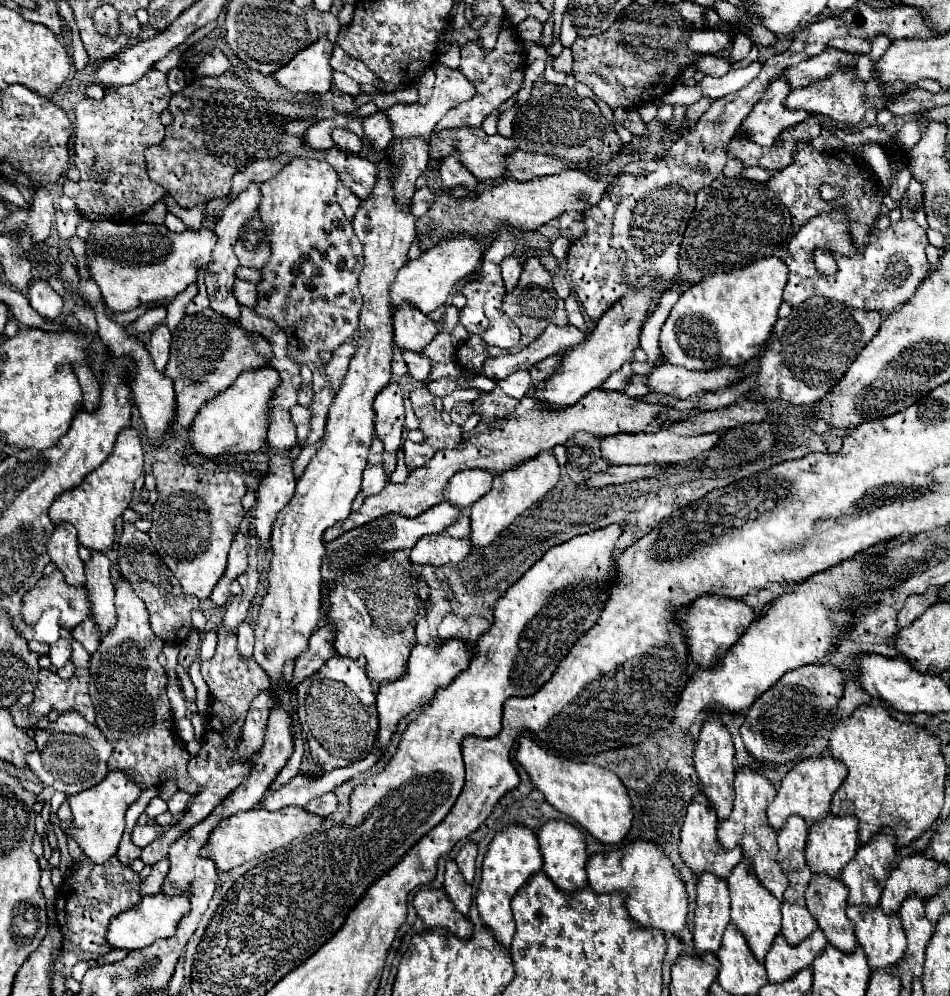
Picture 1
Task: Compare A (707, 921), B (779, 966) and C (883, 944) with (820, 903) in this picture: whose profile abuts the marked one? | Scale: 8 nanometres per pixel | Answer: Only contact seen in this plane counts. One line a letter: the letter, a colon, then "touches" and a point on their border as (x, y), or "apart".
A: apart
B: touches (824, 934)
C: touches (852, 923)

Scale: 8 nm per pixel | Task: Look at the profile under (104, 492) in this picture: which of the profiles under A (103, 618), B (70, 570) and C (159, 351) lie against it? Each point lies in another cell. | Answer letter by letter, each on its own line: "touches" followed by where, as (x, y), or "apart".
A: touches (98, 550)
B: touches (72, 525)
C: apart

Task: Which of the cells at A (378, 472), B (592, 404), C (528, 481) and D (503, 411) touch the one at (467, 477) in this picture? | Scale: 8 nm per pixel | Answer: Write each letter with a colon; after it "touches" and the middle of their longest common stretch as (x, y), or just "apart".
A: apart
B: touches (465, 469)
C: touches (486, 492)
D: apart

